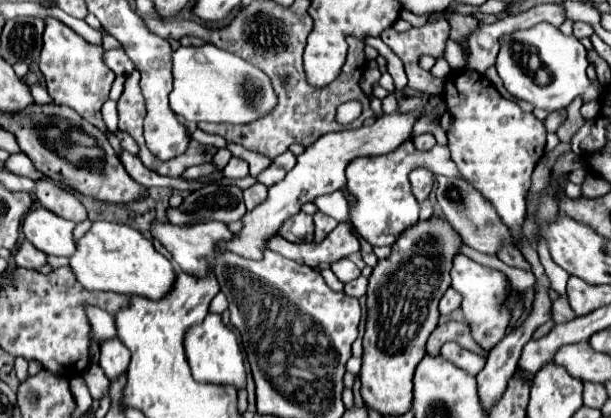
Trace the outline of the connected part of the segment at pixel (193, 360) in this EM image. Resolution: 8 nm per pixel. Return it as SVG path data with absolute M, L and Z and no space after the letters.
M209 314L203 324L193 326L185 336L185 354L193 372L193 378L197 382L205 384L221 384L221 386L233 386L235 390L245 388L245 366L243 366L243 354L237 342L235 332L231 332L223 322L219 314Z

